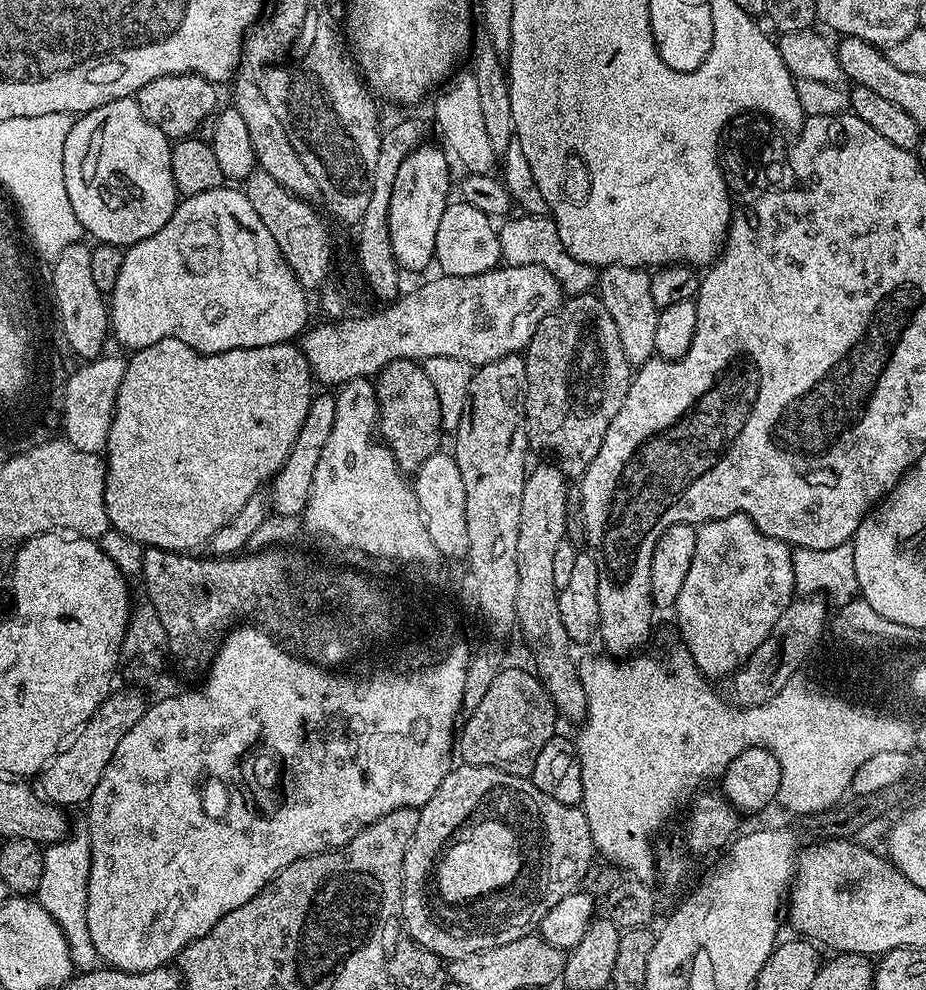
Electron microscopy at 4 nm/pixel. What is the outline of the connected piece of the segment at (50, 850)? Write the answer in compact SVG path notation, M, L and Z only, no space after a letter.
M73 831L67 840L59 840L44 848L44 865L42 866L42 882L38 899L58 922L62 934L68 943L72 967L76 970L92 970L101 963L100 955L94 950L94 942L90 942L90 926L86 926L86 902L88 901L88 879L92 865L92 844L88 841L87 831Z

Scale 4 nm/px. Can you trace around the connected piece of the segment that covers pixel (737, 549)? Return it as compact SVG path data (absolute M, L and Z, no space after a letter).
M749 516L707 520L696 528L694 559L674 613L678 635L705 677L731 677L792 605L796 592L792 553L789 545L760 532Z

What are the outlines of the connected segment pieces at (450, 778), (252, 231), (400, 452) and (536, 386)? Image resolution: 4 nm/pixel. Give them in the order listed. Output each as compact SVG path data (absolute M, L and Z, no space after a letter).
M457 763L442 778L442 786L434 790L434 798L426 802L420 809L418 826L410 838L410 846L406 850L406 858L402 866L402 914L400 919L404 922L404 929L408 937L419 944L427 952L440 957L441 961L451 962L458 958L466 958L466 954L478 954L486 950L494 950L494 946L506 946L506 942L514 942L518 938L529 935L539 925L541 918L566 894L577 891L592 864L594 849L590 838L590 826L586 822L583 807L554 802L538 786L534 786L531 779L526 776L515 776L490 766L474 766L473 764Z
M221 186L206 190L206 194L183 197L158 234L128 245L118 282L110 293L110 332L128 350L154 346L162 338L178 338L195 352L205 354L286 344L309 327L308 296L243 190Z
M395 360L385 365L374 380L378 398L378 436L392 452L400 471L414 474L435 452L441 451L440 432L444 428L434 394L434 384L415 360Z
M591 291L572 294L567 297L553 312L536 328L534 338L529 342L526 351L523 353L524 369L526 378L524 379L524 425L528 427L528 442L533 449L545 452L548 456L553 456L555 467L564 473L565 477L583 477L584 472L594 462L598 450L602 450L602 438L606 438L606 430L610 430L610 422L614 422L614 414L622 410L622 402L626 402L628 387L634 375L633 365L629 364L626 354L622 354L622 342L618 339L618 326L614 326L614 318L606 310L606 306L600 301L599 295Z

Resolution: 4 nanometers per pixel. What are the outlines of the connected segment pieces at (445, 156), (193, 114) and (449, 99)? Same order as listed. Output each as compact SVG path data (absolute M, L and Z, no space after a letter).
M425 142L406 157L395 175L389 208L389 238L394 258L401 269L420 272L427 264L433 263L438 221L442 218L442 210L446 210L450 203L448 160L450 164L449 153L443 147L435 148L431 142Z
M187 72L154 78L154 82L146 82L146 86L142 86L142 90L136 92L134 103L139 112L146 114L152 125L162 130L163 136L175 142L195 137L198 126L202 126L204 119L217 111L216 92L218 92L217 85L212 81L193 72Z
M457 71L437 92L440 93L436 96L436 124L440 127L441 138L444 139L443 147L450 150L455 163L457 160L465 168L465 173L491 173L492 167L497 167L498 155L490 144L489 132L485 129L474 72Z

